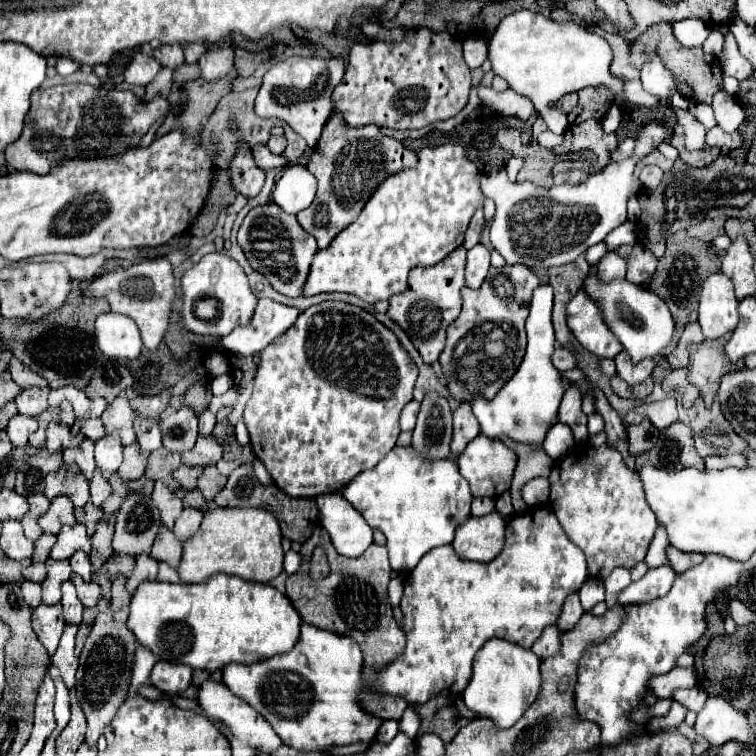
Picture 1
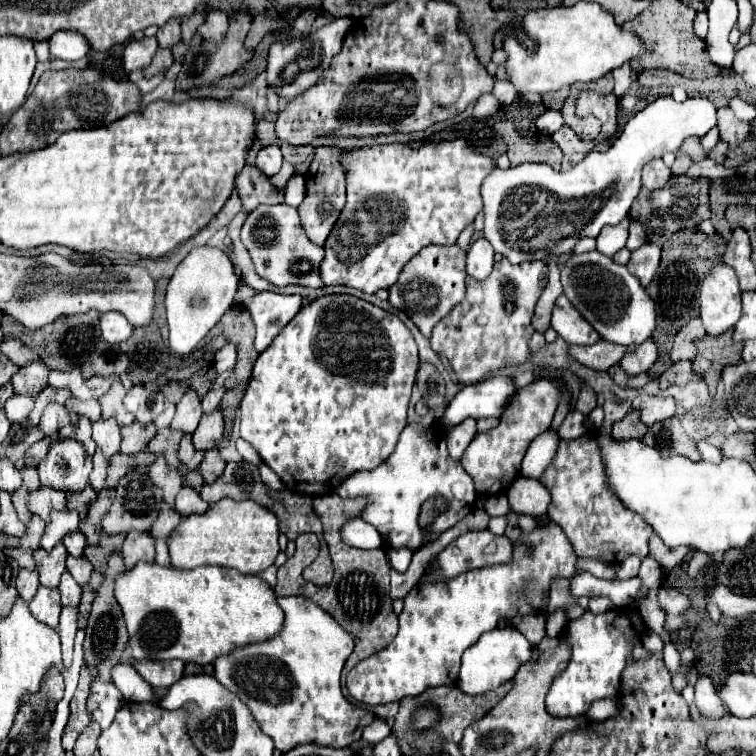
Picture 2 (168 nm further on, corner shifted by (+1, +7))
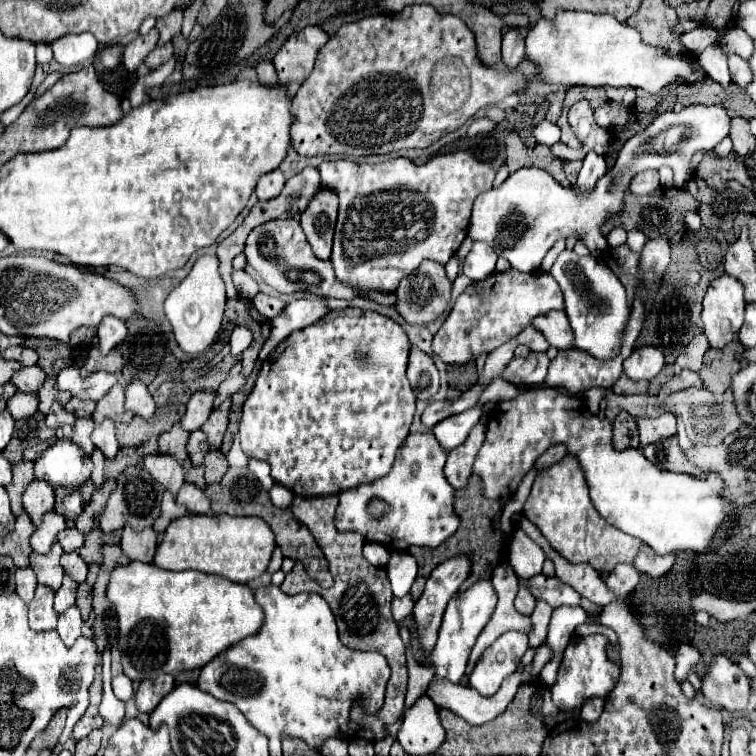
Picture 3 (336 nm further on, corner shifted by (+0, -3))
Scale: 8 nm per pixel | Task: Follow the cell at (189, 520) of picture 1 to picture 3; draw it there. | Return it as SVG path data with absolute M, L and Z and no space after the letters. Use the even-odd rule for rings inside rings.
M185 483L181 487L181 491L177 493L177 503L179 505L185 505L189 513L207 513L209 511L209 499L205 497L205 493L191 485L191 483Z

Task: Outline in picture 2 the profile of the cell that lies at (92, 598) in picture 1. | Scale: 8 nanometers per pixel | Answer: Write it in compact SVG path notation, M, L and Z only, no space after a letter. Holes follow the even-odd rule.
M68 555L66 559L66 569L68 573L80 583L80 585L86 585L90 581L90 573L92 573L92 563L82 555L82 557L72 557Z

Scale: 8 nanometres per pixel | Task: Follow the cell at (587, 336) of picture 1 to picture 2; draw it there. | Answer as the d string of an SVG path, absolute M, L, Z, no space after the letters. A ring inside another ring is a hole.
M560 295L552 309L552 329L570 345L592 345L600 341L600 335L584 321L584 317L572 307L572 303Z

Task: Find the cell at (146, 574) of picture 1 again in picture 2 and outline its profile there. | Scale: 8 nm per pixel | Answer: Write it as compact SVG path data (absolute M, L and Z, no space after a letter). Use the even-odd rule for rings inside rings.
M130 531L122 543L122 557L130 569L138 561L154 561L154 539L150 533Z

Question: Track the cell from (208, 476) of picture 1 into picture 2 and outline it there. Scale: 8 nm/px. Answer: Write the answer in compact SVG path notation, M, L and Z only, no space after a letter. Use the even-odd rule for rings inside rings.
M208 449L202 463L200 463L200 473L204 477L204 483L216 481L222 475L224 467L226 467L226 461L220 457L218 449Z

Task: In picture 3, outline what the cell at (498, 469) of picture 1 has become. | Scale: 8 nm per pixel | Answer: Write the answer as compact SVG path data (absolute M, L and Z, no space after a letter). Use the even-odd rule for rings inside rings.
M553 387L525 389L515 399L497 403L495 409L491 411L489 423L487 423L487 435L473 465L473 473L479 475L481 479L483 497L503 499L503 501L511 499L521 479L535 465L539 455L543 455L555 443L565 443L569 453L573 453L579 459L581 469L587 477L587 485L591 487L589 489L591 501L595 509L601 513L601 517L613 527L641 539L659 555L669 555L677 551L705 553L713 545L715 537L725 525L727 525L727 531L737 527L735 507L725 497L725 483L721 475L709 473L709 477L697 479L687 473L675 473L675 471L653 467L653 463L639 449L615 451L611 441L611 423L607 419L599 419L597 415L589 413L585 399L571 393L563 393Z

